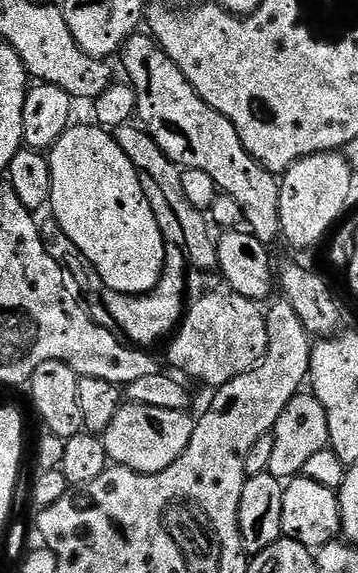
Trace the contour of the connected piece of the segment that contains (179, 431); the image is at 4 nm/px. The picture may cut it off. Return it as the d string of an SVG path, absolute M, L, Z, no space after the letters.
M123 404L116 419L104 434L106 454L114 465L122 465L134 473L159 473L168 468L188 447L192 439L195 418L186 411L168 411L164 407L144 407Z

